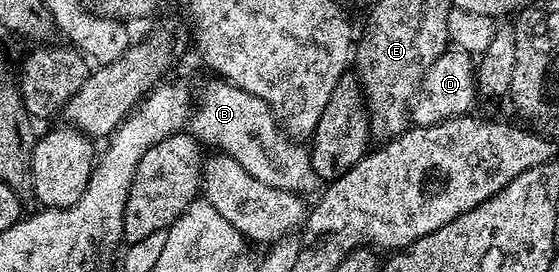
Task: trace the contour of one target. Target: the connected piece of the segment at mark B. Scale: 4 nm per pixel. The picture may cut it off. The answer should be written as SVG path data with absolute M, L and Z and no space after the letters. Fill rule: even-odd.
M211 80L203 90L203 95L199 98L199 107L194 107L189 118L189 132L204 147L214 148L216 151L228 154L249 176L261 180L269 188L278 190L288 190L291 194L300 196L306 195L306 190L311 190L317 185L317 179L311 167L311 156L306 145L300 144L296 139L290 137L283 129L280 119L277 117L271 105L241 88L231 85L222 80Z

